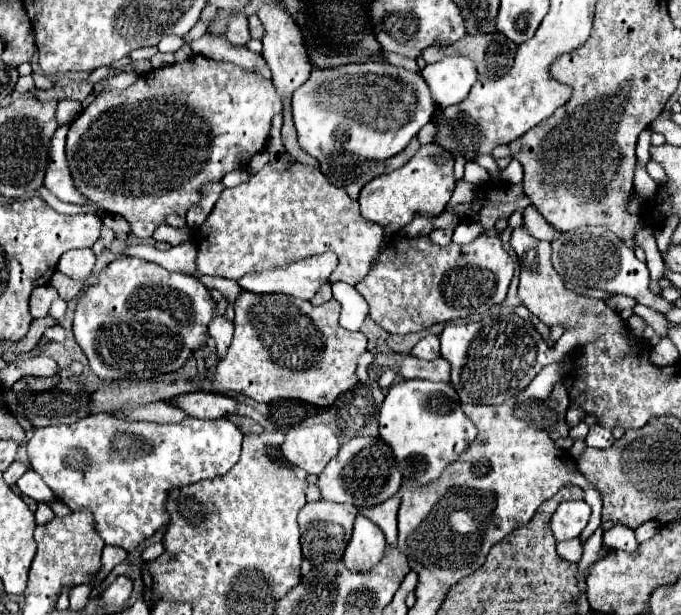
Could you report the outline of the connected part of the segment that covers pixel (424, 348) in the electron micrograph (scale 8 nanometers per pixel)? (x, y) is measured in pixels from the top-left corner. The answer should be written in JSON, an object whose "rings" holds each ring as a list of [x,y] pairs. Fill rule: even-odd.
{"rings":[[[427,334],[425,338],[421,338],[417,342],[417,346],[411,350],[413,356],[421,358],[421,360],[435,360],[441,356],[439,352],[439,336],[433,336],[433,334]]]}

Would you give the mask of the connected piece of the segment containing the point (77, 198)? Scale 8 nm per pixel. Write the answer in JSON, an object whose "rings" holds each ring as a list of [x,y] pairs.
{"rings":[[[59,126],[57,132],[51,138],[51,148],[49,148],[49,164],[45,172],[43,186],[55,194],[63,202],[73,202],[73,204],[85,204],[87,198],[81,192],[75,192],[67,160],[65,160],[65,136],[67,136],[69,126]]]}

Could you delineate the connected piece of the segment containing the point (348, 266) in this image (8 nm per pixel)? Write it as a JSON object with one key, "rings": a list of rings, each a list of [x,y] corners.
{"rings":[[[267,164],[263,170],[251,176],[249,182],[223,190],[219,202],[201,228],[201,236],[196,265],[203,275],[239,280],[251,272],[281,268],[291,262],[331,250],[339,256],[339,266],[333,270],[331,282],[343,280],[347,284],[357,284],[367,276],[371,260],[379,252],[383,228],[377,222],[365,220],[359,212],[359,202],[351,200],[343,188],[333,186],[319,170],[313,170],[305,164],[295,164],[295,168],[279,172]]]}

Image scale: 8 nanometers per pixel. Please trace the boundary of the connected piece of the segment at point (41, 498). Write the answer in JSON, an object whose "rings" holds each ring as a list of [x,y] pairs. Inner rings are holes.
{"rings":[[[27,470],[19,480],[17,480],[17,488],[21,490],[21,494],[37,500],[37,502],[53,502],[55,494],[53,490],[41,480],[41,476],[35,470]]]}

